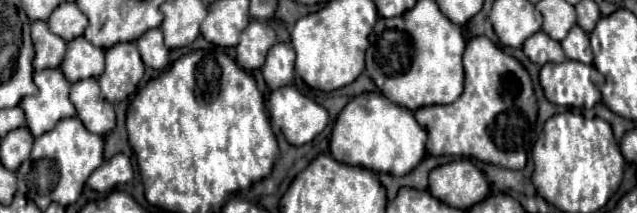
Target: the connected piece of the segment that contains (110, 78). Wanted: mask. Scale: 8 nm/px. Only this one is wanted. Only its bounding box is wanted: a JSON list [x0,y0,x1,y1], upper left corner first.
[100,43,144,103]

